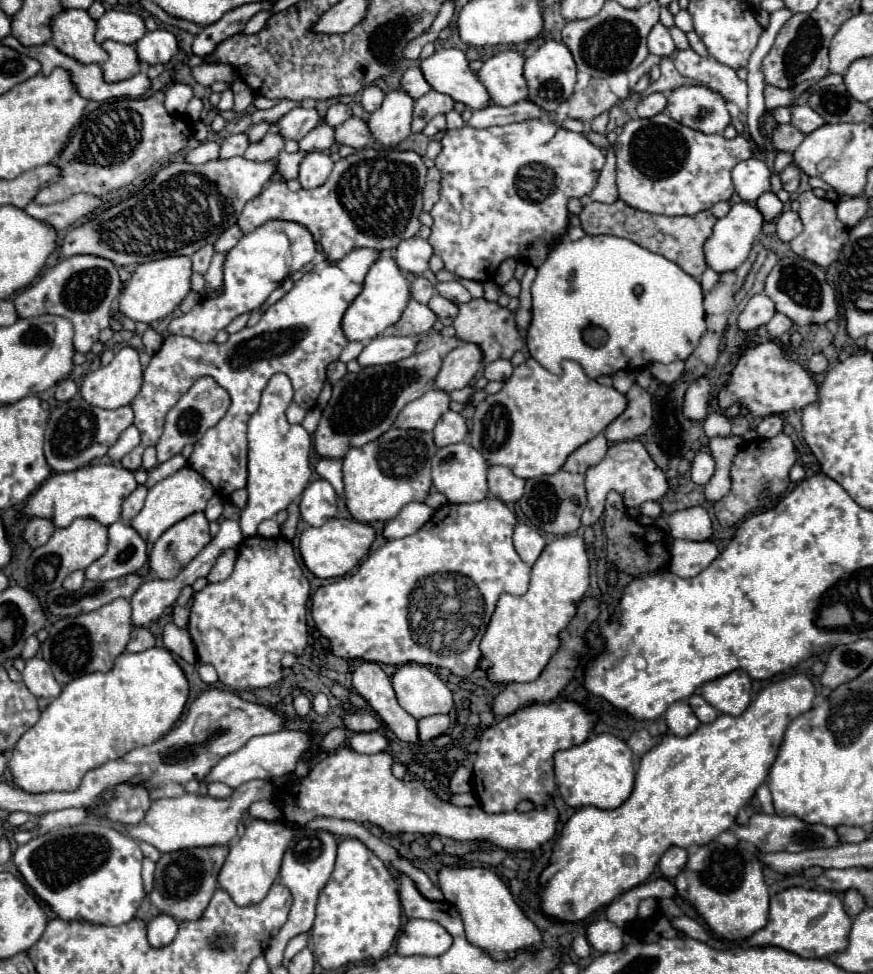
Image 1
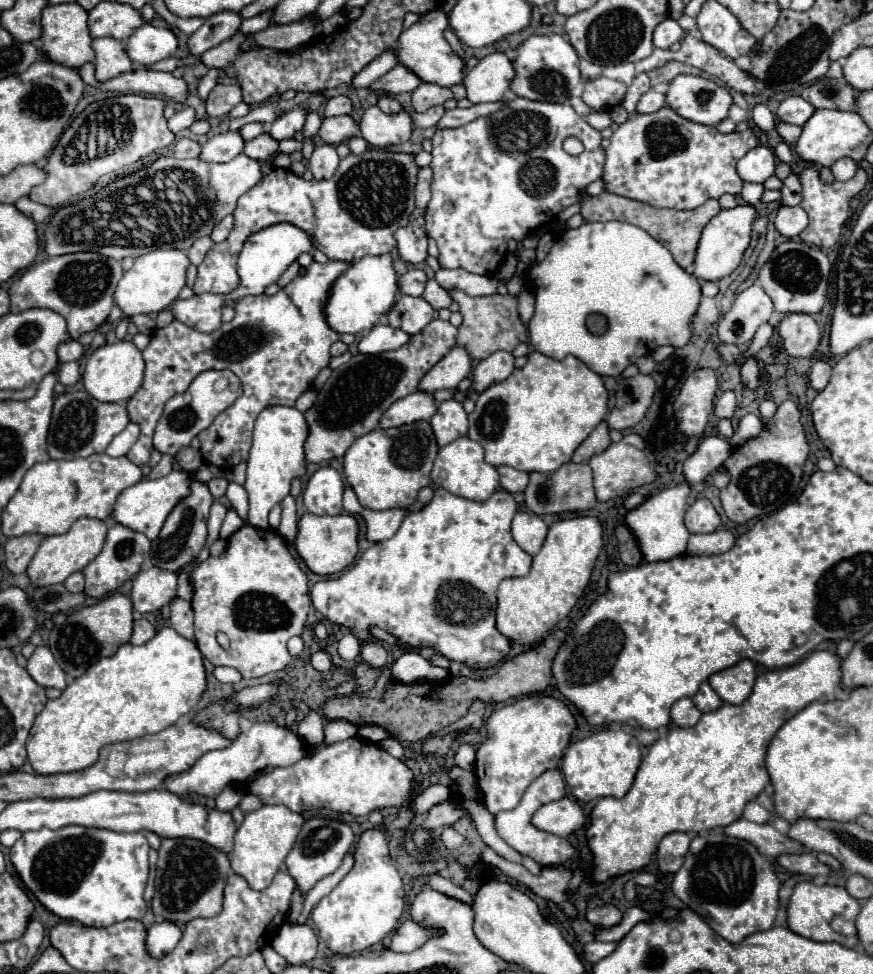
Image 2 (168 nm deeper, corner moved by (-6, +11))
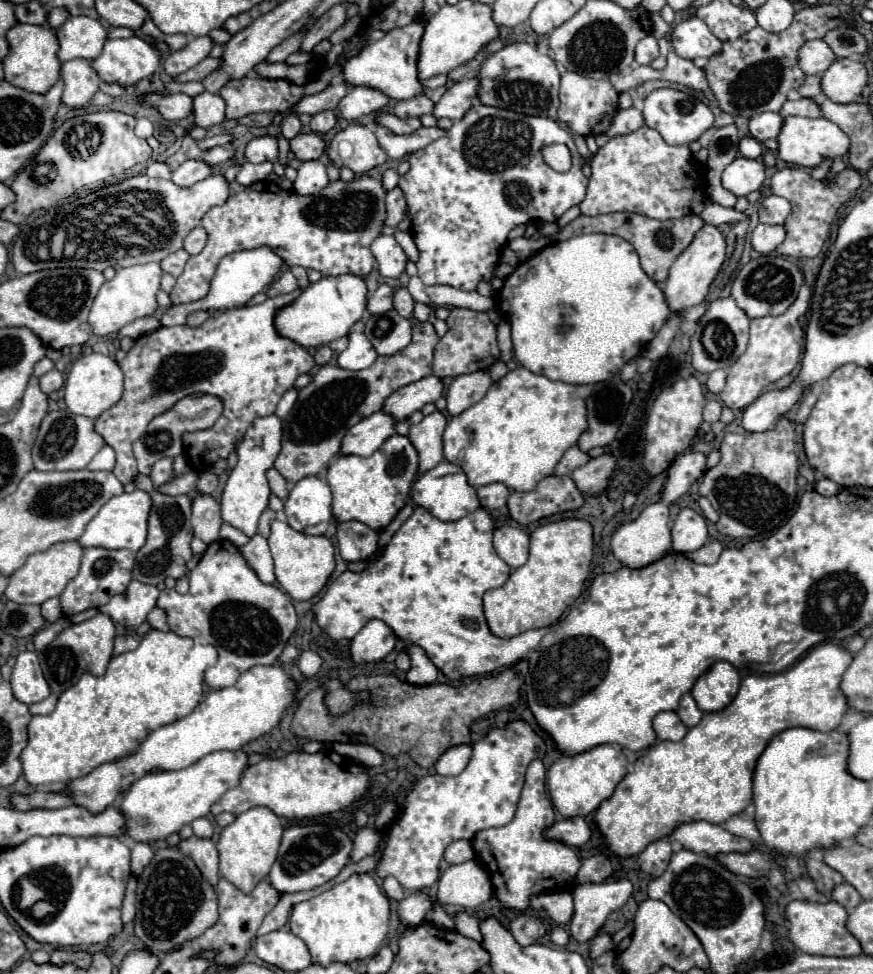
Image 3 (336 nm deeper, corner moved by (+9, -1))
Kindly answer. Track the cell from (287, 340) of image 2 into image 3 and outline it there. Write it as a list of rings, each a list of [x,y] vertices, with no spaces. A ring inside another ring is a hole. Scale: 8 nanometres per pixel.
[[[296,288],[290,294],[268,298],[256,306],[224,310],[198,328],[158,328],[134,342],[132,350],[120,362],[124,372],[124,394],[118,404],[96,420],[96,432],[100,432],[106,444],[116,452],[114,474],[122,484],[132,482],[138,476],[136,462],[132,462],[134,440],[144,434],[144,428],[154,416],[188,394],[210,392],[224,400],[224,412],[212,428],[184,434],[186,454],[190,456],[194,470],[208,470],[216,460],[228,458],[256,418],[274,414],[282,394],[294,386],[300,374],[312,372],[314,368],[314,358],[308,350],[290,338],[280,336],[274,326],[276,312],[292,304],[300,294],[302,288]]]

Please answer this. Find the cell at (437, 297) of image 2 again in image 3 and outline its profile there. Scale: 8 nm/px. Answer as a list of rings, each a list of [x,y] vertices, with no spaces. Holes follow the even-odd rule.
[[[406,288],[396,290],[396,294],[394,294],[394,310],[400,316],[408,318],[408,320],[414,318],[414,298],[410,296],[410,292]]]

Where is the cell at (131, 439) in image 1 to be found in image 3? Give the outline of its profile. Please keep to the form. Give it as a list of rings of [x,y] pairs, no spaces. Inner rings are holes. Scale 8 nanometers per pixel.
[[[104,446],[88,464],[88,470],[112,470],[116,464],[116,454],[110,446]]]

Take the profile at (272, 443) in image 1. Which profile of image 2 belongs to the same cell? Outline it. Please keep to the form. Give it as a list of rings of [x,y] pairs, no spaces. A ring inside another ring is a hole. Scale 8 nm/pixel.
[[[269,406],[265,408],[253,428],[253,446],[249,450],[247,458],[247,480],[243,488],[249,494],[249,524],[253,528],[269,528],[267,516],[269,510],[279,504],[287,494],[291,480],[295,476],[305,474],[305,452],[303,452],[303,442],[307,438],[307,422],[305,416],[297,408],[287,408],[287,406]]]

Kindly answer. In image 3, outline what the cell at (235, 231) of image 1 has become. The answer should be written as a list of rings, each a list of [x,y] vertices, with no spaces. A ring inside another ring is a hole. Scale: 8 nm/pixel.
[[[198,226],[198,228],[194,228],[194,230],[186,236],[186,240],[184,240],[184,250],[186,250],[188,254],[200,254],[200,252],[204,250],[204,246],[206,246],[206,240],[208,240],[206,230],[204,230],[202,226]]]

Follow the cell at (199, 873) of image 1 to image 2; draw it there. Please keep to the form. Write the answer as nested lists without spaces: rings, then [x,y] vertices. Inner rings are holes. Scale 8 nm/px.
[[[163,838],[157,860],[153,914],[157,922],[175,922],[179,926],[195,918],[213,918],[223,910],[223,888],[229,878],[229,858],[217,848],[191,838]]]

